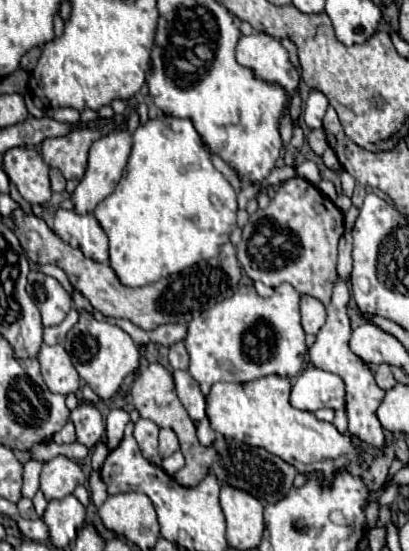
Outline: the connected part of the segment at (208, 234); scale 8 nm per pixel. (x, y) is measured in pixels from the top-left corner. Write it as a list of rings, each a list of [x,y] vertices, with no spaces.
[[[158,116],[148,120],[132,136],[132,154],[116,190],[104,198],[94,216],[110,240],[110,266],[124,286],[148,286],[170,274],[178,274],[202,260],[214,258],[236,228],[236,192],[212,166],[200,134],[190,120]]]

